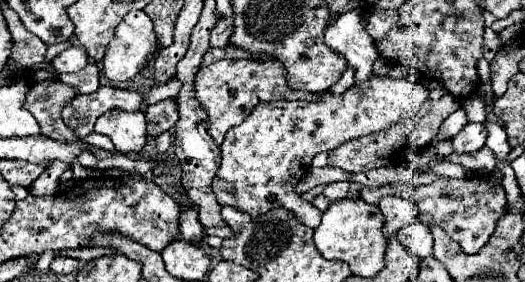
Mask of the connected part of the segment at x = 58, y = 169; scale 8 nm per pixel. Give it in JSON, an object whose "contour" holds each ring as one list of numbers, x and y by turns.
{"contour":[[54,160,49,164,49,168,27,188,29,194,33,196,47,196,47,194,57,194,59,190,59,178,61,174,71,168,72,164,67,164,60,160]]}

